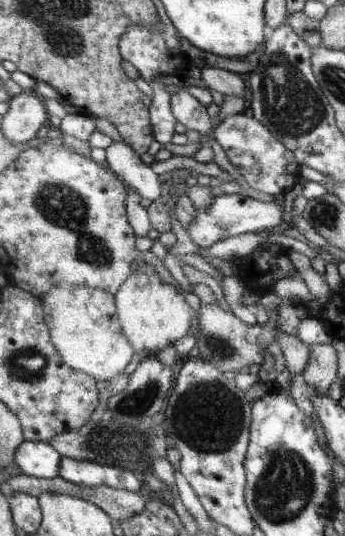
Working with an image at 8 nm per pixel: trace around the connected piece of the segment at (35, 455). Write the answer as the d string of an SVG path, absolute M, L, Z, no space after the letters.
M25 441L16 453L22 474L40 479L61 476L63 455L49 442Z

